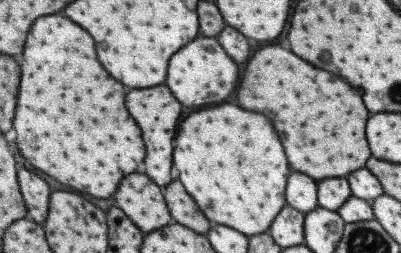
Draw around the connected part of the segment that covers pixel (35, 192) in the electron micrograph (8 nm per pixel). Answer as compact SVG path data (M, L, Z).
M27 169L17 171L17 181L19 181L19 191L23 195L25 207L27 207L27 217L31 221L41 223L47 215L47 201L49 201L49 187L43 179L37 175L29 173Z

